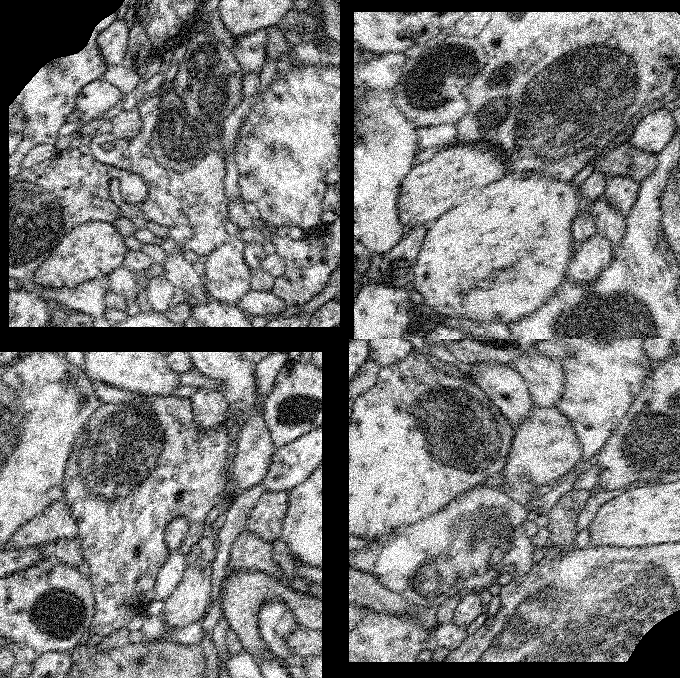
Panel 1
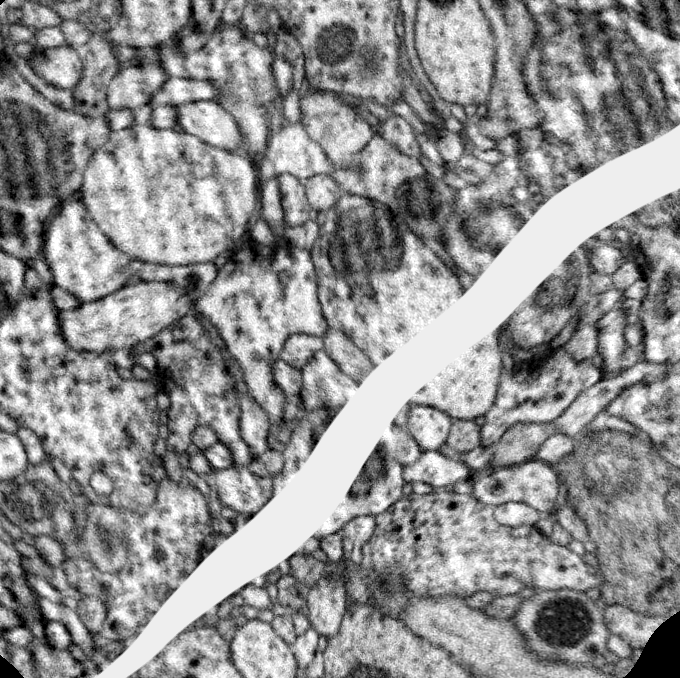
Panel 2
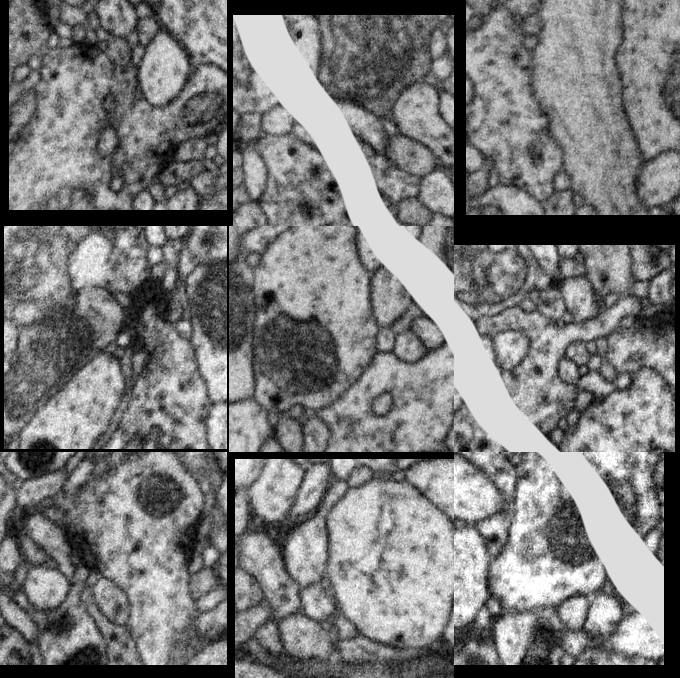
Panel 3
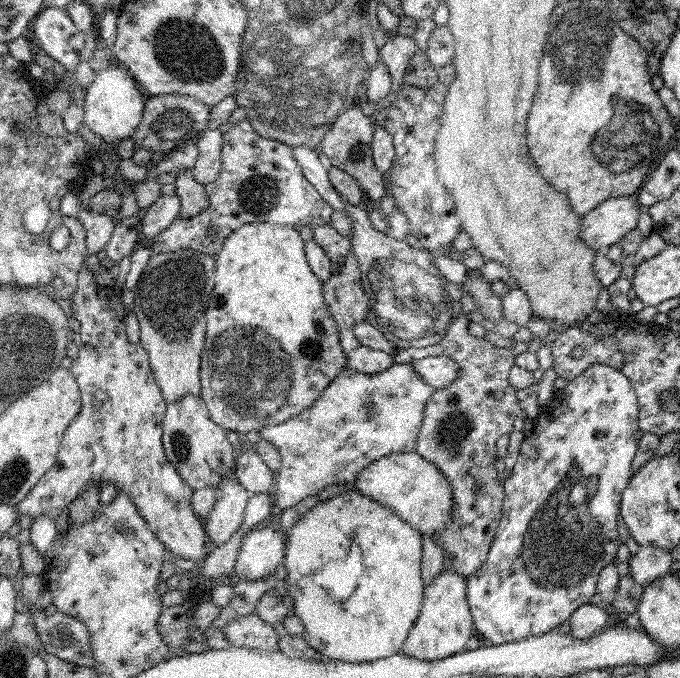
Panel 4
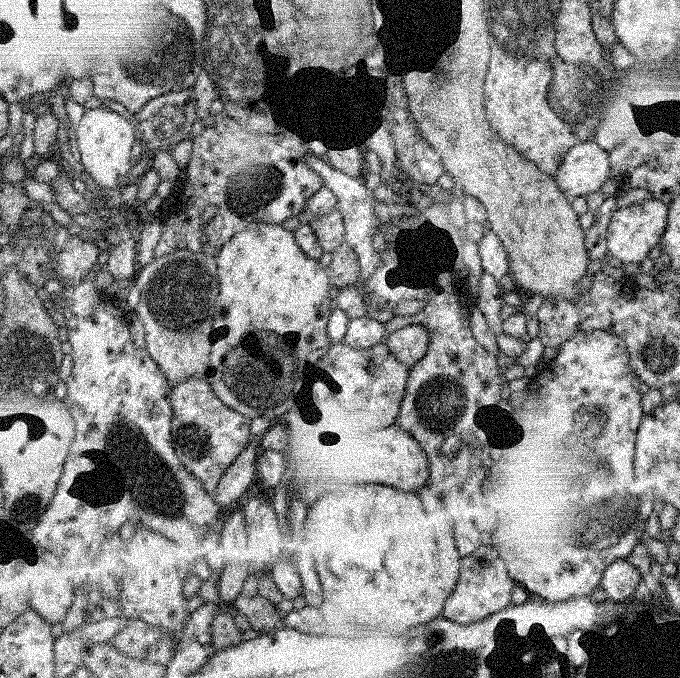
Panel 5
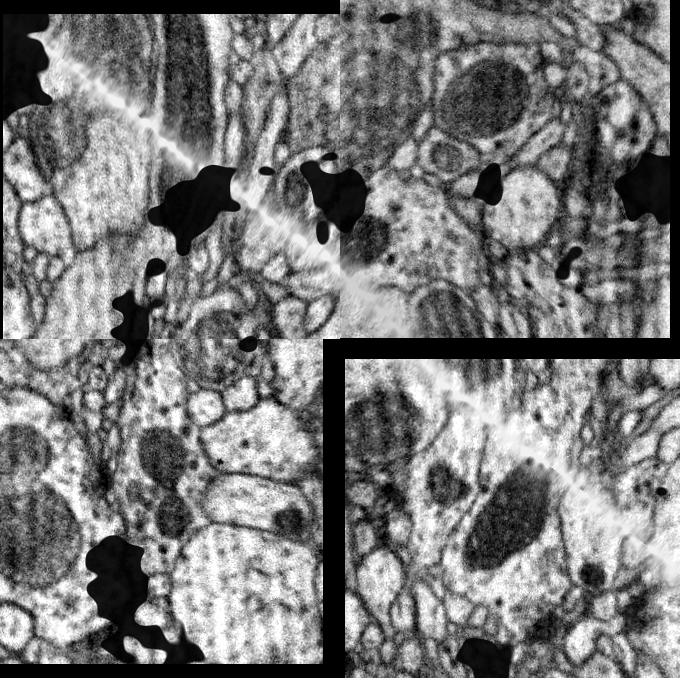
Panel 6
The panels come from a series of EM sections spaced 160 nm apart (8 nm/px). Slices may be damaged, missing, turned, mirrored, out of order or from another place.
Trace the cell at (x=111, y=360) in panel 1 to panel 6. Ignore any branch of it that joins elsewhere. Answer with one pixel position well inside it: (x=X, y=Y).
(x=44, y=226)

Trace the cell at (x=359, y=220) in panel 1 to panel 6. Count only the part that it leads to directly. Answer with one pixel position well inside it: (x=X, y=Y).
(x=238, y=500)

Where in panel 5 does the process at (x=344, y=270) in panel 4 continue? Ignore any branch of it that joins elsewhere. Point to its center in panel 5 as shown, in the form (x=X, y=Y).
(x=344, y=271)

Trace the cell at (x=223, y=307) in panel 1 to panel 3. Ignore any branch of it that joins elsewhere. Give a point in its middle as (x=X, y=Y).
(x=487, y=266)

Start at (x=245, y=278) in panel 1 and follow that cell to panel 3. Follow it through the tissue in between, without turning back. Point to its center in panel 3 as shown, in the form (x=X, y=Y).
(x=579, y=298)

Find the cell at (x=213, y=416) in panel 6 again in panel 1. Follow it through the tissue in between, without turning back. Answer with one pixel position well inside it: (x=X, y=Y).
(x=255, y=302)

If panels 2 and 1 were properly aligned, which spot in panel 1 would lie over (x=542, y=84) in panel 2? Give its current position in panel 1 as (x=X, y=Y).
(x=602, y=575)

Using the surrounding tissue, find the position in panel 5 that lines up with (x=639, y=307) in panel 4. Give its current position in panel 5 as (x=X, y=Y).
(x=612, y=261)

